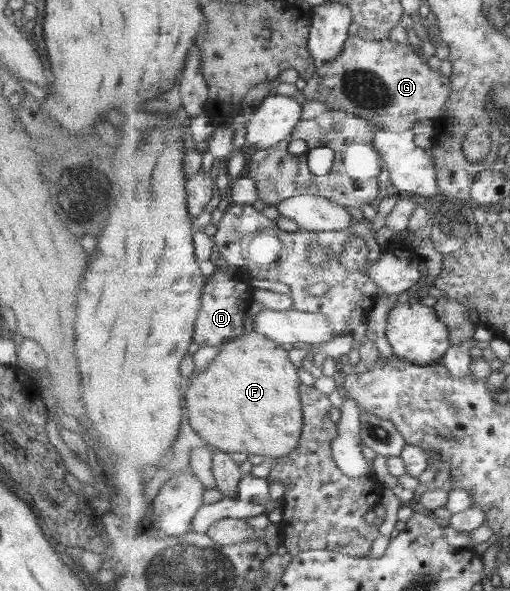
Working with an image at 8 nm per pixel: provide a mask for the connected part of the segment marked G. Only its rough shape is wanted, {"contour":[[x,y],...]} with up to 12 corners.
{"contour":[[350,36],[301,94],[402,133],[452,93],[408,43]]}

